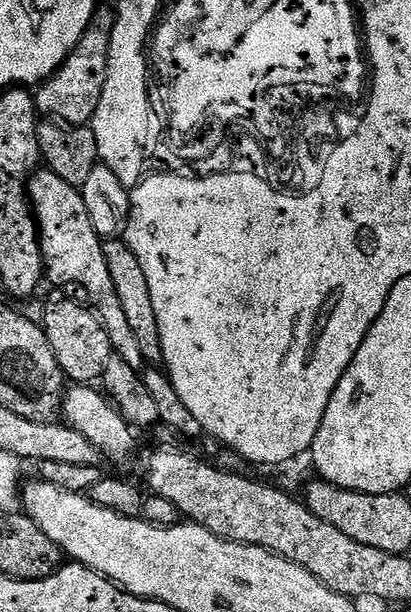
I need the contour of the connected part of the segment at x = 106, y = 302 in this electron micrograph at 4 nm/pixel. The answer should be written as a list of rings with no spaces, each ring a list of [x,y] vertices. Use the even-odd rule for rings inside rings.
[[[39,170],[31,177],[29,195],[39,226],[39,243],[43,245],[46,279],[55,284],[80,284],[91,295],[90,303],[97,309],[104,326],[107,327],[114,355],[125,358],[129,366],[142,369],[145,361],[141,346],[125,319],[125,310],[121,310],[117,290],[113,290],[113,278],[109,278],[109,266],[103,253],[104,241],[97,234],[97,230],[93,230],[93,222],[89,222],[89,210],[85,210],[82,191],[69,186],[65,178],[57,178],[57,174],[49,170]]]

